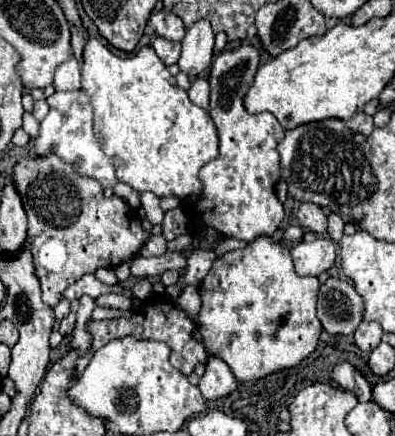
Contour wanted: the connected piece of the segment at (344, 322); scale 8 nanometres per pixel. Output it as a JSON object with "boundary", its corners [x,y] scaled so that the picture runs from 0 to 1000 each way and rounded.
{"boundary":[[[833,638],[808,661],[803,725],[833,766],[894,766],[919,739],[924,693],[889,647]]]}

